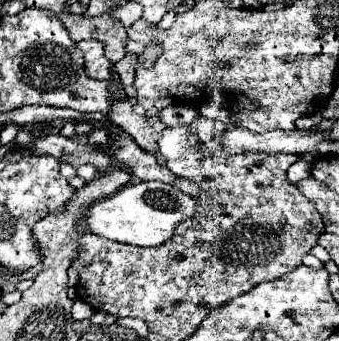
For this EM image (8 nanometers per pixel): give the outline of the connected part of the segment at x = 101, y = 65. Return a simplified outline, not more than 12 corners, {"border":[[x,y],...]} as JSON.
{"border":[[96,39],[80,41],[86,75],[112,79],[112,63]]}

